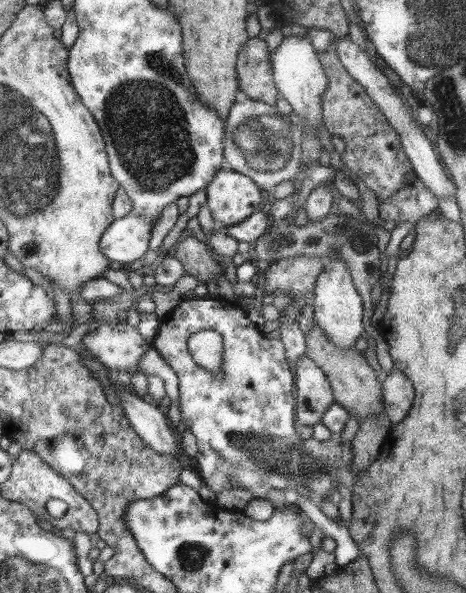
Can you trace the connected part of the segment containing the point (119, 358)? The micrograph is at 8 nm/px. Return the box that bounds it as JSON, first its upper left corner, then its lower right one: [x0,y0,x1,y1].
[80,323,152,374]

